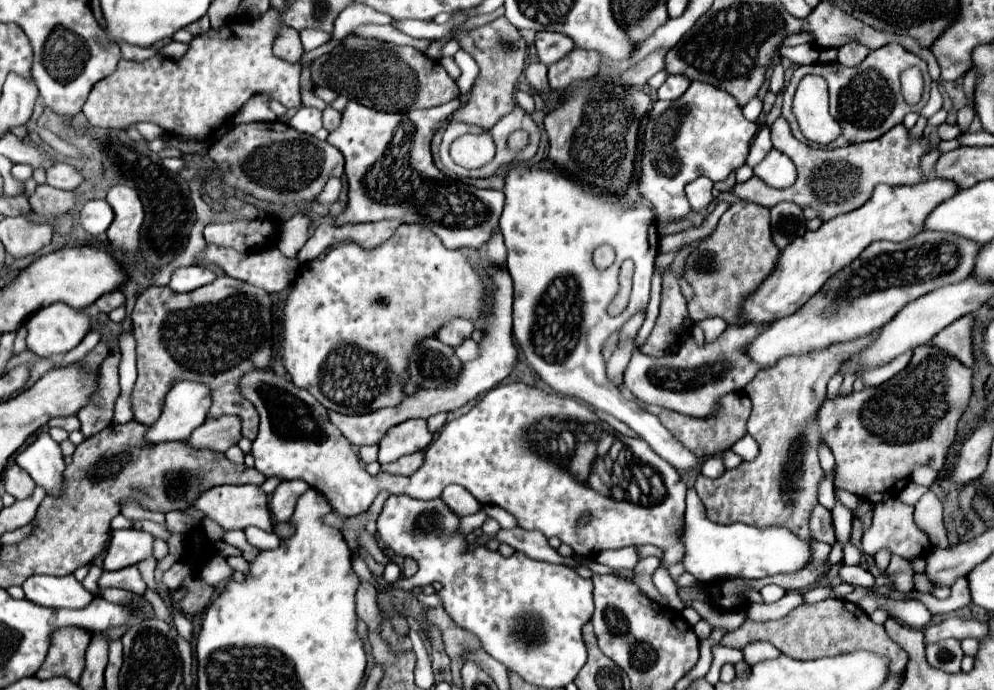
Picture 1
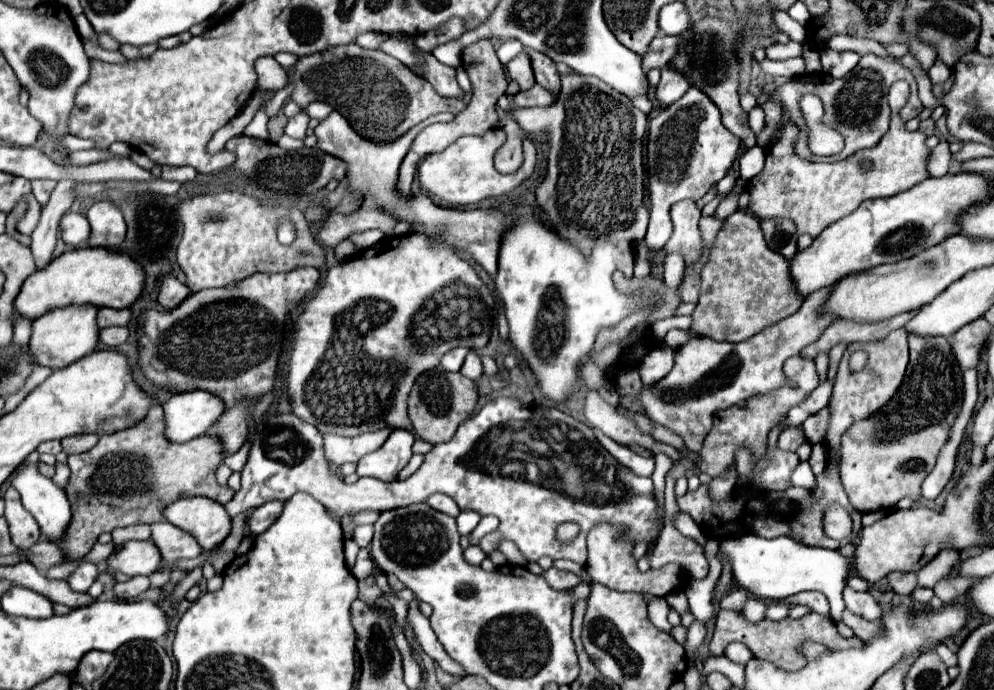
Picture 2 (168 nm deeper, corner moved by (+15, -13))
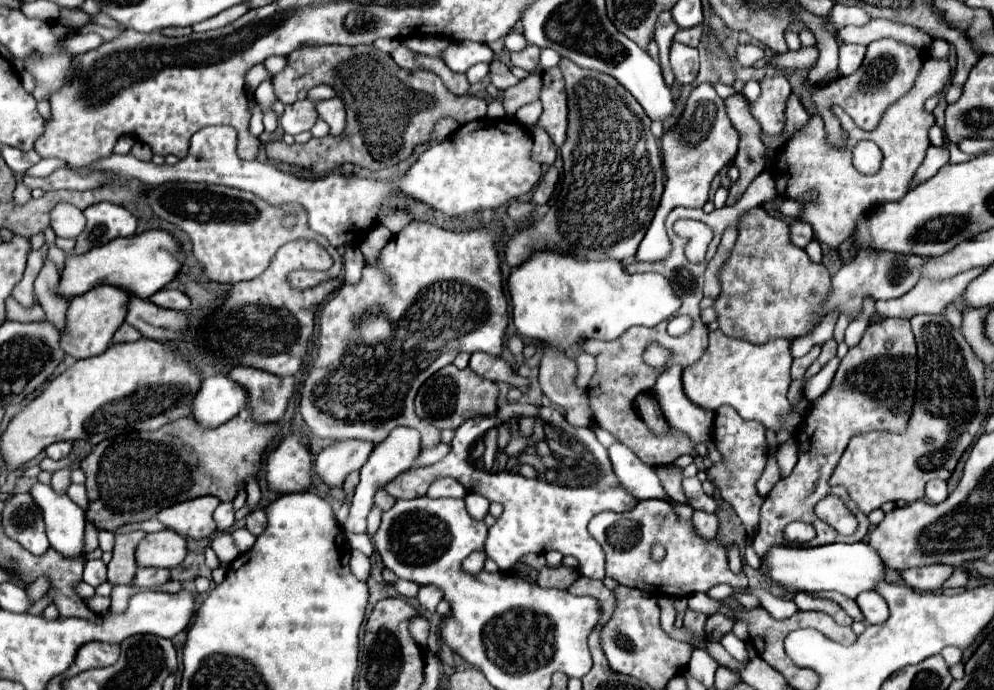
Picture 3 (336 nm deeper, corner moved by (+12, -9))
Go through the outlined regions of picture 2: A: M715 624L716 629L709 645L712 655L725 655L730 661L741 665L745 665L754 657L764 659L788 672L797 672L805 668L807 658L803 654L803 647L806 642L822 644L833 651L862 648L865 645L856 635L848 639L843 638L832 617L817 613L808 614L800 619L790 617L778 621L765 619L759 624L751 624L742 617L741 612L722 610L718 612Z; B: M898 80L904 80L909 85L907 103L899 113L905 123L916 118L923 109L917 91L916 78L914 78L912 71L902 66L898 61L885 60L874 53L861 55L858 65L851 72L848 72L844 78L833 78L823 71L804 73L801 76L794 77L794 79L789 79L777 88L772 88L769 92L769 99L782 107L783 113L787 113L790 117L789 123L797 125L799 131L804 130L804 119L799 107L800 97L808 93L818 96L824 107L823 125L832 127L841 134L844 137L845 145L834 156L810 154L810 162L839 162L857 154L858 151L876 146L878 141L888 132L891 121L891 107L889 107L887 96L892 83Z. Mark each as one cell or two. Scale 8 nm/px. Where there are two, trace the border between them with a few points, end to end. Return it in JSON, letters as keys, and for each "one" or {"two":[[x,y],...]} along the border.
{"A":{"two":[[723,654],[722,652],[733,641],[739,641],[755,656]]},"B":"one"}

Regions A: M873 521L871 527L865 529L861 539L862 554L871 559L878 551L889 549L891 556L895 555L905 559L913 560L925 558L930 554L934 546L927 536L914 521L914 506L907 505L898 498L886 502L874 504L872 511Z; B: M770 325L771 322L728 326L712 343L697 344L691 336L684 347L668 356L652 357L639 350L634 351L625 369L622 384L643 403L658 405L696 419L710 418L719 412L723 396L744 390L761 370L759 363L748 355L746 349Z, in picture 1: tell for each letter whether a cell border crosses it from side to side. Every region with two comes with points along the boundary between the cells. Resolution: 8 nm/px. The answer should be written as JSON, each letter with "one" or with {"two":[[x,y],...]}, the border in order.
{"A":"one","B":"one"}

